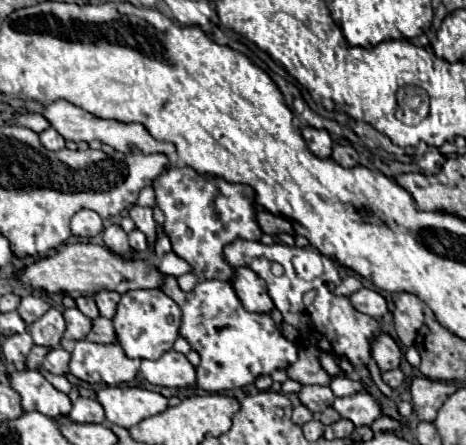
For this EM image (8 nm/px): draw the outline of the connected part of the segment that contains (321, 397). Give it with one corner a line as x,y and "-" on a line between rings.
304,385
298,393
302,405
306,405
314,415
320,415
326,407
330,407
334,403
334,393
330,387
322,387
322,385

